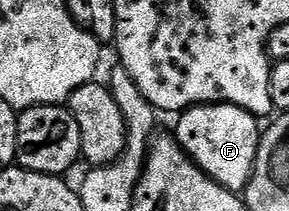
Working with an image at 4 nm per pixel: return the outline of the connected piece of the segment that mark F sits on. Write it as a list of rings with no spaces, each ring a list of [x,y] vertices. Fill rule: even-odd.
[[[237,105],[192,106],[177,118],[174,137],[188,157],[222,187],[241,193],[252,175],[262,128],[259,119]]]

